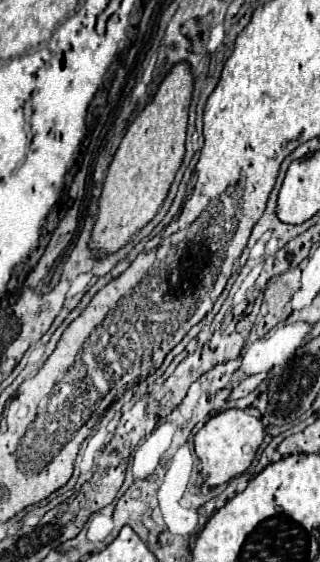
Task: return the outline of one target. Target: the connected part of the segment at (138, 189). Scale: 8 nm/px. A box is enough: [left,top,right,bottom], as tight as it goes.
[91,61,191,255]

